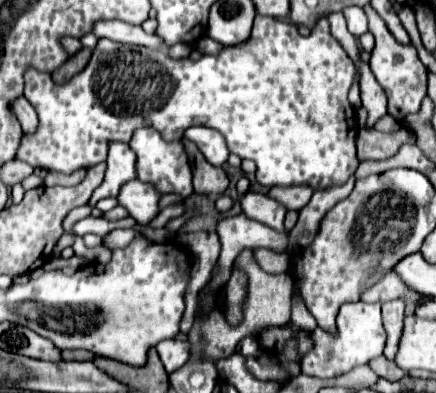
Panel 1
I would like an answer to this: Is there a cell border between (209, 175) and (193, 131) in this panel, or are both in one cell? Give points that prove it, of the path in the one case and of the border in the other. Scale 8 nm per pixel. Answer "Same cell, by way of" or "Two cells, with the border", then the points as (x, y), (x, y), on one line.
Two cells, with the border (183, 137), (196, 144), (208, 162), (222, 167)

